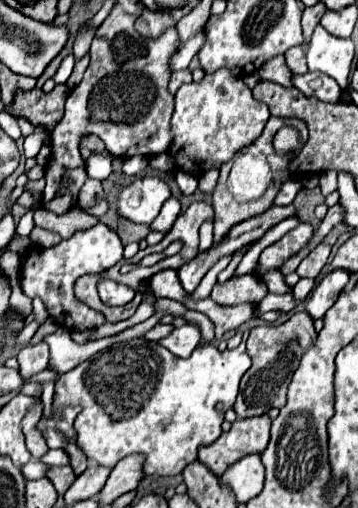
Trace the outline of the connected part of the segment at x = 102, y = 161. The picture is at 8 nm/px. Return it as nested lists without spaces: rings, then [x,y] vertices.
[[[95,153],[93,157],[85,159],[85,167],[87,167],[89,177],[95,177],[95,179],[103,181],[103,179],[107,179],[111,175],[111,157]]]

